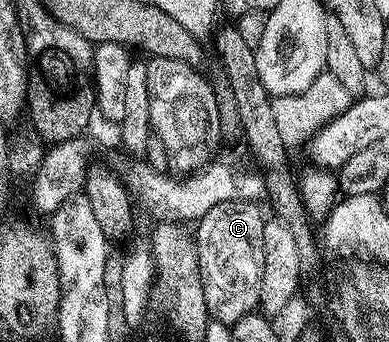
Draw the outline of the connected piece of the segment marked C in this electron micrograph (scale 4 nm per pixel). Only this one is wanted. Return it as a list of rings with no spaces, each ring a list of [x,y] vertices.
[[[245,199],[219,202],[219,206],[211,206],[195,224],[199,274],[207,310],[212,319],[230,326],[258,311],[263,286],[263,226],[267,216],[261,213],[259,205]]]

